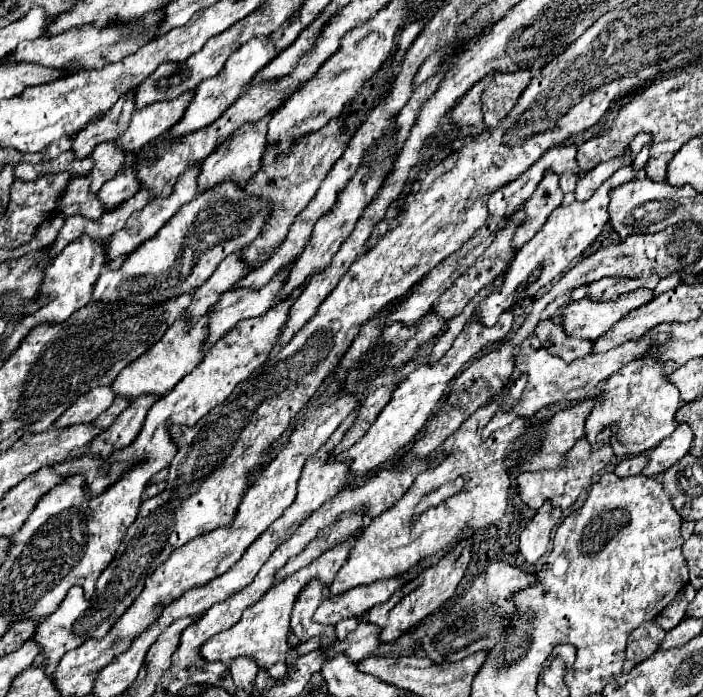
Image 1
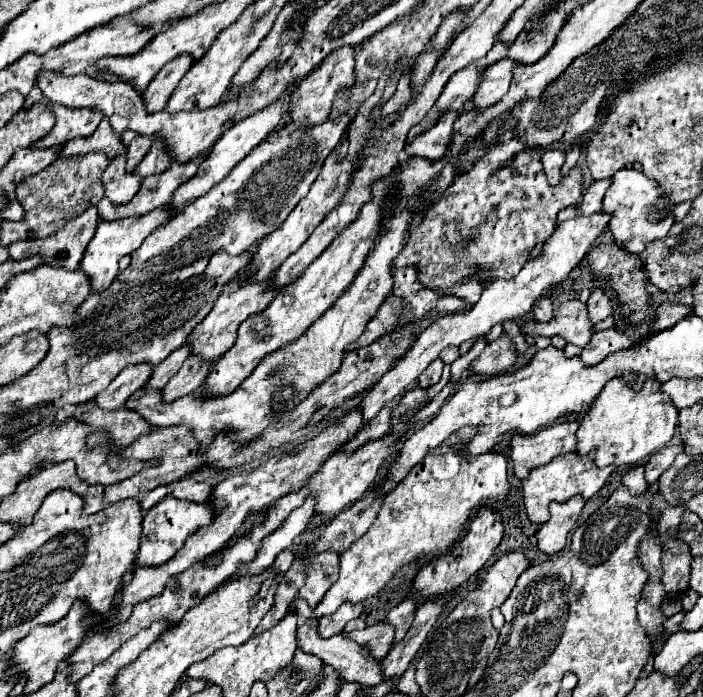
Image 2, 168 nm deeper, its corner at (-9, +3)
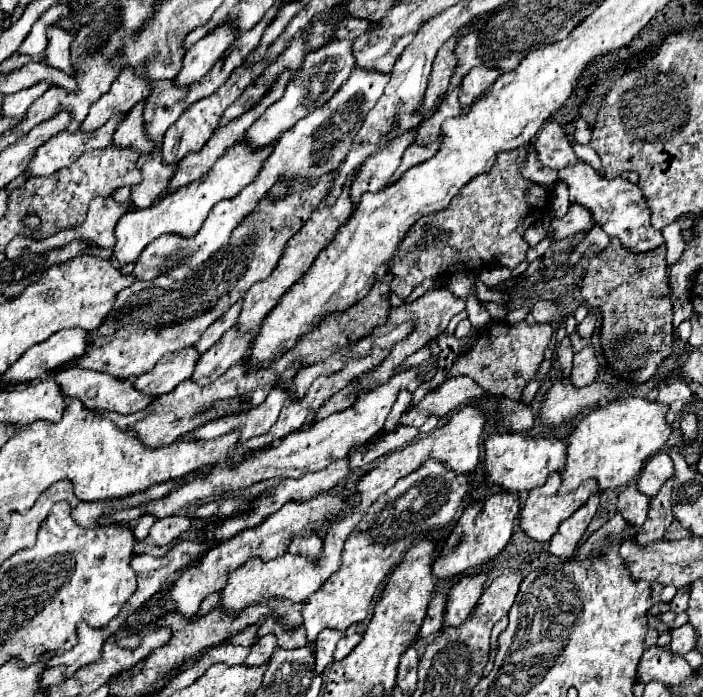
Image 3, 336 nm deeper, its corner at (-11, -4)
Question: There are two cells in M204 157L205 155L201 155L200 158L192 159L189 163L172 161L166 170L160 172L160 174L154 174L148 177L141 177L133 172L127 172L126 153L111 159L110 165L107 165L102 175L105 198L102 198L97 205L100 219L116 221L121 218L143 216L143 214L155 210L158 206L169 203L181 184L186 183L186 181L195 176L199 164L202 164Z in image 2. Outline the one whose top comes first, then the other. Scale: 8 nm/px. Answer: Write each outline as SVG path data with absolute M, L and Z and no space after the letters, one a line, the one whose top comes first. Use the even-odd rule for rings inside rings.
M126 153L111 159L102 175L103 191L106 199L116 205L130 202L141 187L144 177L127 172Z
M205 155L192 159L189 163L170 163L160 174L144 177L136 196L126 204L116 205L111 200L102 198L97 205L101 220L116 221L121 218L143 216L158 206L169 203L181 184L195 176Z

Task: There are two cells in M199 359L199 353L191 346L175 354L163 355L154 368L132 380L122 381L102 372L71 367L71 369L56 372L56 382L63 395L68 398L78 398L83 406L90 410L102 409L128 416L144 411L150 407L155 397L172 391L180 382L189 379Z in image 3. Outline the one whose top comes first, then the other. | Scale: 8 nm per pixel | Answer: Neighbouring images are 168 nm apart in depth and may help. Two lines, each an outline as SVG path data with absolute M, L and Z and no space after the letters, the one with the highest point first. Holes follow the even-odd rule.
M193 346L177 351L175 354L163 355L162 358L157 361L156 365L154 365L154 368L143 375L139 375L139 377L132 379L133 387L136 391L140 391L142 394L151 395L154 398L164 395L164 393L168 393L169 391L172 391L172 389L175 389L180 382L183 382L192 376L193 368L199 359L200 355Z
M71 367L71 369L56 372L56 382L60 386L63 395L68 398L78 398L83 403L83 406L90 410L102 409L103 411L114 411L128 416L136 414L138 411L144 411L154 401L154 397L151 395L136 391L132 380L126 379L122 381L102 372L89 369Z

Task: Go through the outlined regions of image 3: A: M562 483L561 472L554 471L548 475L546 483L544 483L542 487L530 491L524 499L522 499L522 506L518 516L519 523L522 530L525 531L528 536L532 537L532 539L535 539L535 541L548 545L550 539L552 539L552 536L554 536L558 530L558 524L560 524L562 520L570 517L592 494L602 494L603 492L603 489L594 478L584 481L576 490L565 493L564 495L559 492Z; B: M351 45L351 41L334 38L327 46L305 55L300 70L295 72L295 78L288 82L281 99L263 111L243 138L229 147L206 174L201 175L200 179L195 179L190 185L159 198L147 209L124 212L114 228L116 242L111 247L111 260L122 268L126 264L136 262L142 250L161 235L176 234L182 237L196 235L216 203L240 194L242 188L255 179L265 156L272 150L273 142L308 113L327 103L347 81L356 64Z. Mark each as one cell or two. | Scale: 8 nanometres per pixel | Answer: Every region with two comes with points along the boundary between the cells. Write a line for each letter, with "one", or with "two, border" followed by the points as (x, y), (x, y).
A: one
B: two, border (240, 140), (253, 148), (272, 143)

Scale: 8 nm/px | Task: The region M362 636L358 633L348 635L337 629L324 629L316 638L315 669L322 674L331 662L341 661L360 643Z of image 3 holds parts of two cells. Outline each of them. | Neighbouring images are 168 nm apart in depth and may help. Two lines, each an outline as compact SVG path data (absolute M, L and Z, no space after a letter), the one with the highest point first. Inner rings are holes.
M324 629L320 631L316 638L316 651L313 657L316 659L315 669L322 674L326 667L333 662L333 653L336 650L337 643L346 636L345 631L337 629Z
M358 633L352 635L346 634L346 636L337 643L336 650L334 650L333 653L333 662L341 661L344 657L347 657L361 640L362 636Z

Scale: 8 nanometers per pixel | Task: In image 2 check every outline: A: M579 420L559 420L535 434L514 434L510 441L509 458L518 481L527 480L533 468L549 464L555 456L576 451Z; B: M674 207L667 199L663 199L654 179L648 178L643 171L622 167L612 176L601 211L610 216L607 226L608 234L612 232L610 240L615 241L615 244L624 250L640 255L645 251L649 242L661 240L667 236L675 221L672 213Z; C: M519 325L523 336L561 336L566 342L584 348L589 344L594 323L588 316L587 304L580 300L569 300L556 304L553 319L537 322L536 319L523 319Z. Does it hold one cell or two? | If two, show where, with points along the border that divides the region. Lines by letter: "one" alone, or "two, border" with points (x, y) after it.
A: one
B: one
C: one

